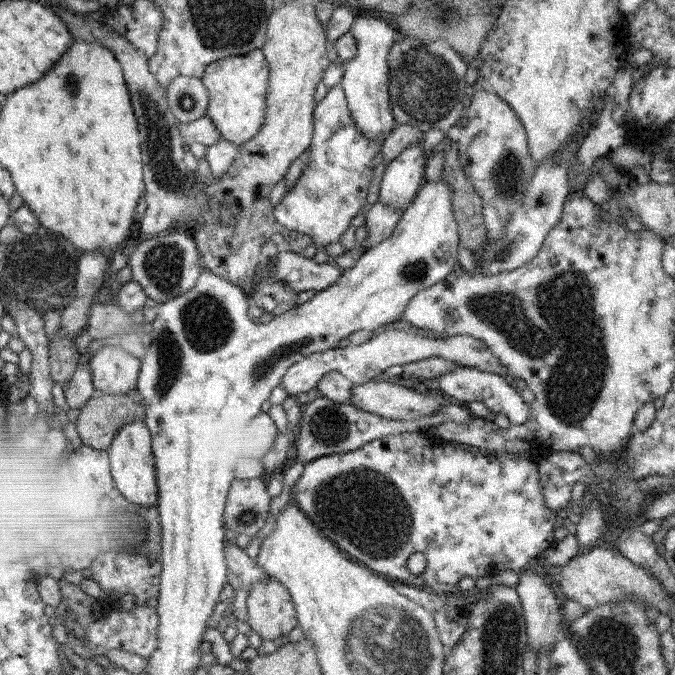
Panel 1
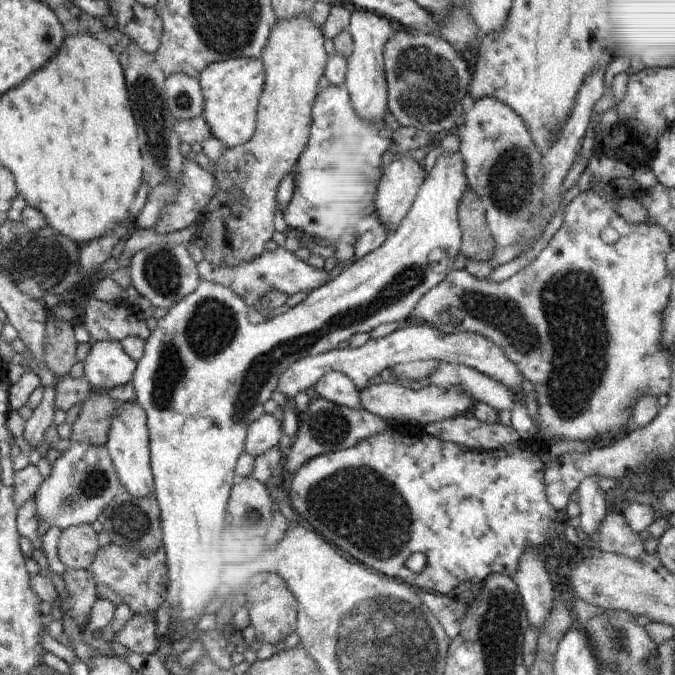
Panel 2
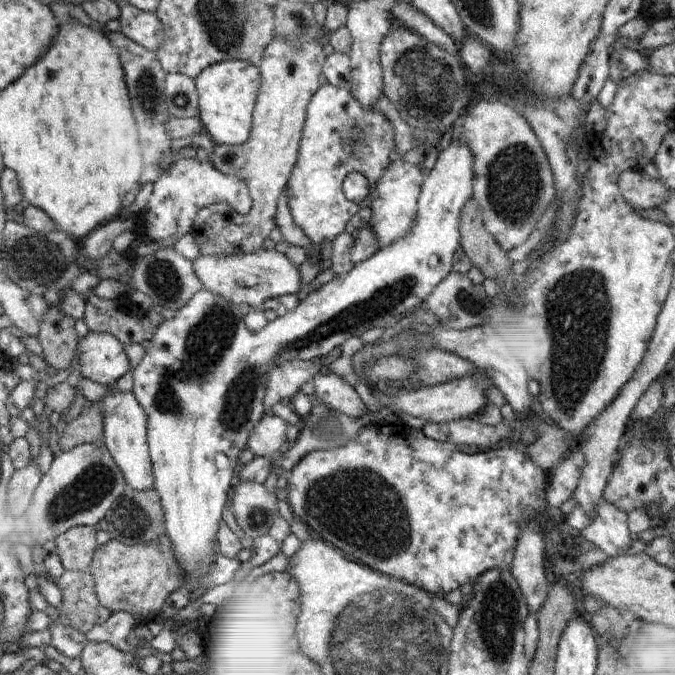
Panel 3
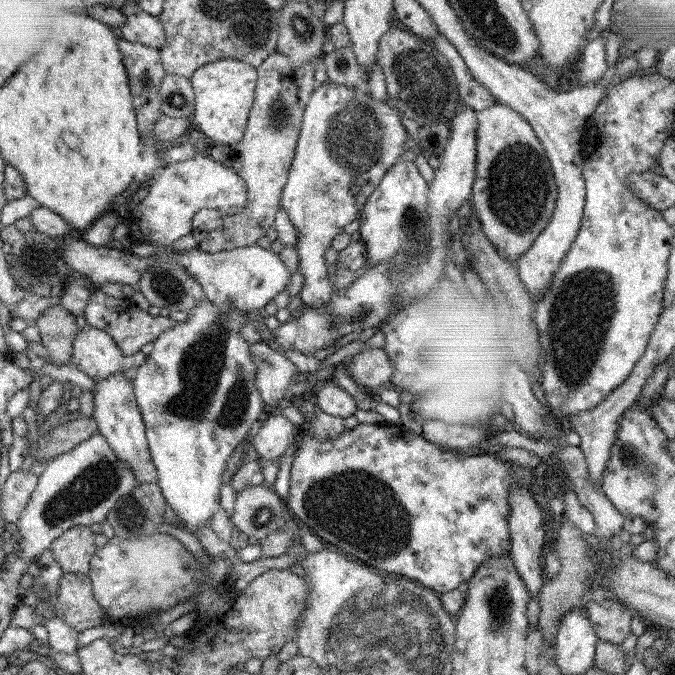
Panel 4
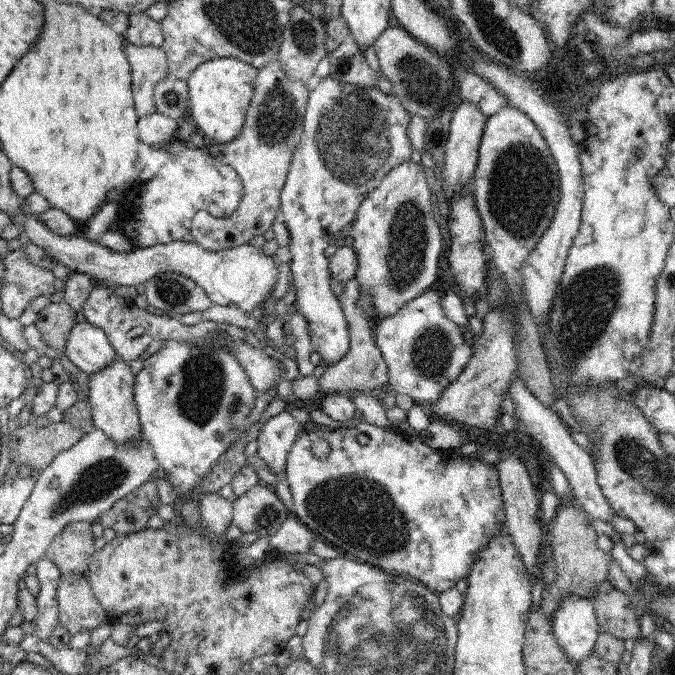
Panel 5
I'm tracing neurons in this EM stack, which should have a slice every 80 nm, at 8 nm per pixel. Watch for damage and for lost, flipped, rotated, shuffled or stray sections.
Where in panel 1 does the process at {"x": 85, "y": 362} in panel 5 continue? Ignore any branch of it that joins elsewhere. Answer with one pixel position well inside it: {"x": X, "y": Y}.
{"x": 115, "y": 372}

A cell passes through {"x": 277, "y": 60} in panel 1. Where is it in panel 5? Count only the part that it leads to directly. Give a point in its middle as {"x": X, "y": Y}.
{"x": 262, "y": 155}

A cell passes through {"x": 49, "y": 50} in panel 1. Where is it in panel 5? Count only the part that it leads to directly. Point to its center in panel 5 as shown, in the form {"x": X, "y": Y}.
{"x": 3, "y": 26}

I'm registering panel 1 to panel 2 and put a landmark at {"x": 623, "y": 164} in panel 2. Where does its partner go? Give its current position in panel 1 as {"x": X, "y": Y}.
{"x": 623, "y": 164}

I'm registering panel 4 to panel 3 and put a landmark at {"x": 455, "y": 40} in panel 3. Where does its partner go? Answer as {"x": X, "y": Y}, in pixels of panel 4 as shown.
{"x": 455, "y": 40}

